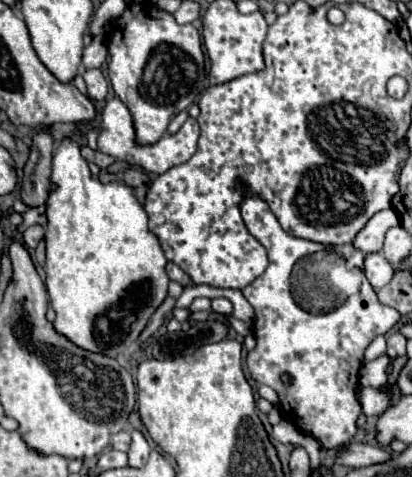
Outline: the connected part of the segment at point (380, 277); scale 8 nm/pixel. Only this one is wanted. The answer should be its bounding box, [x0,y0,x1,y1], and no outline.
[364,253,394,289]

